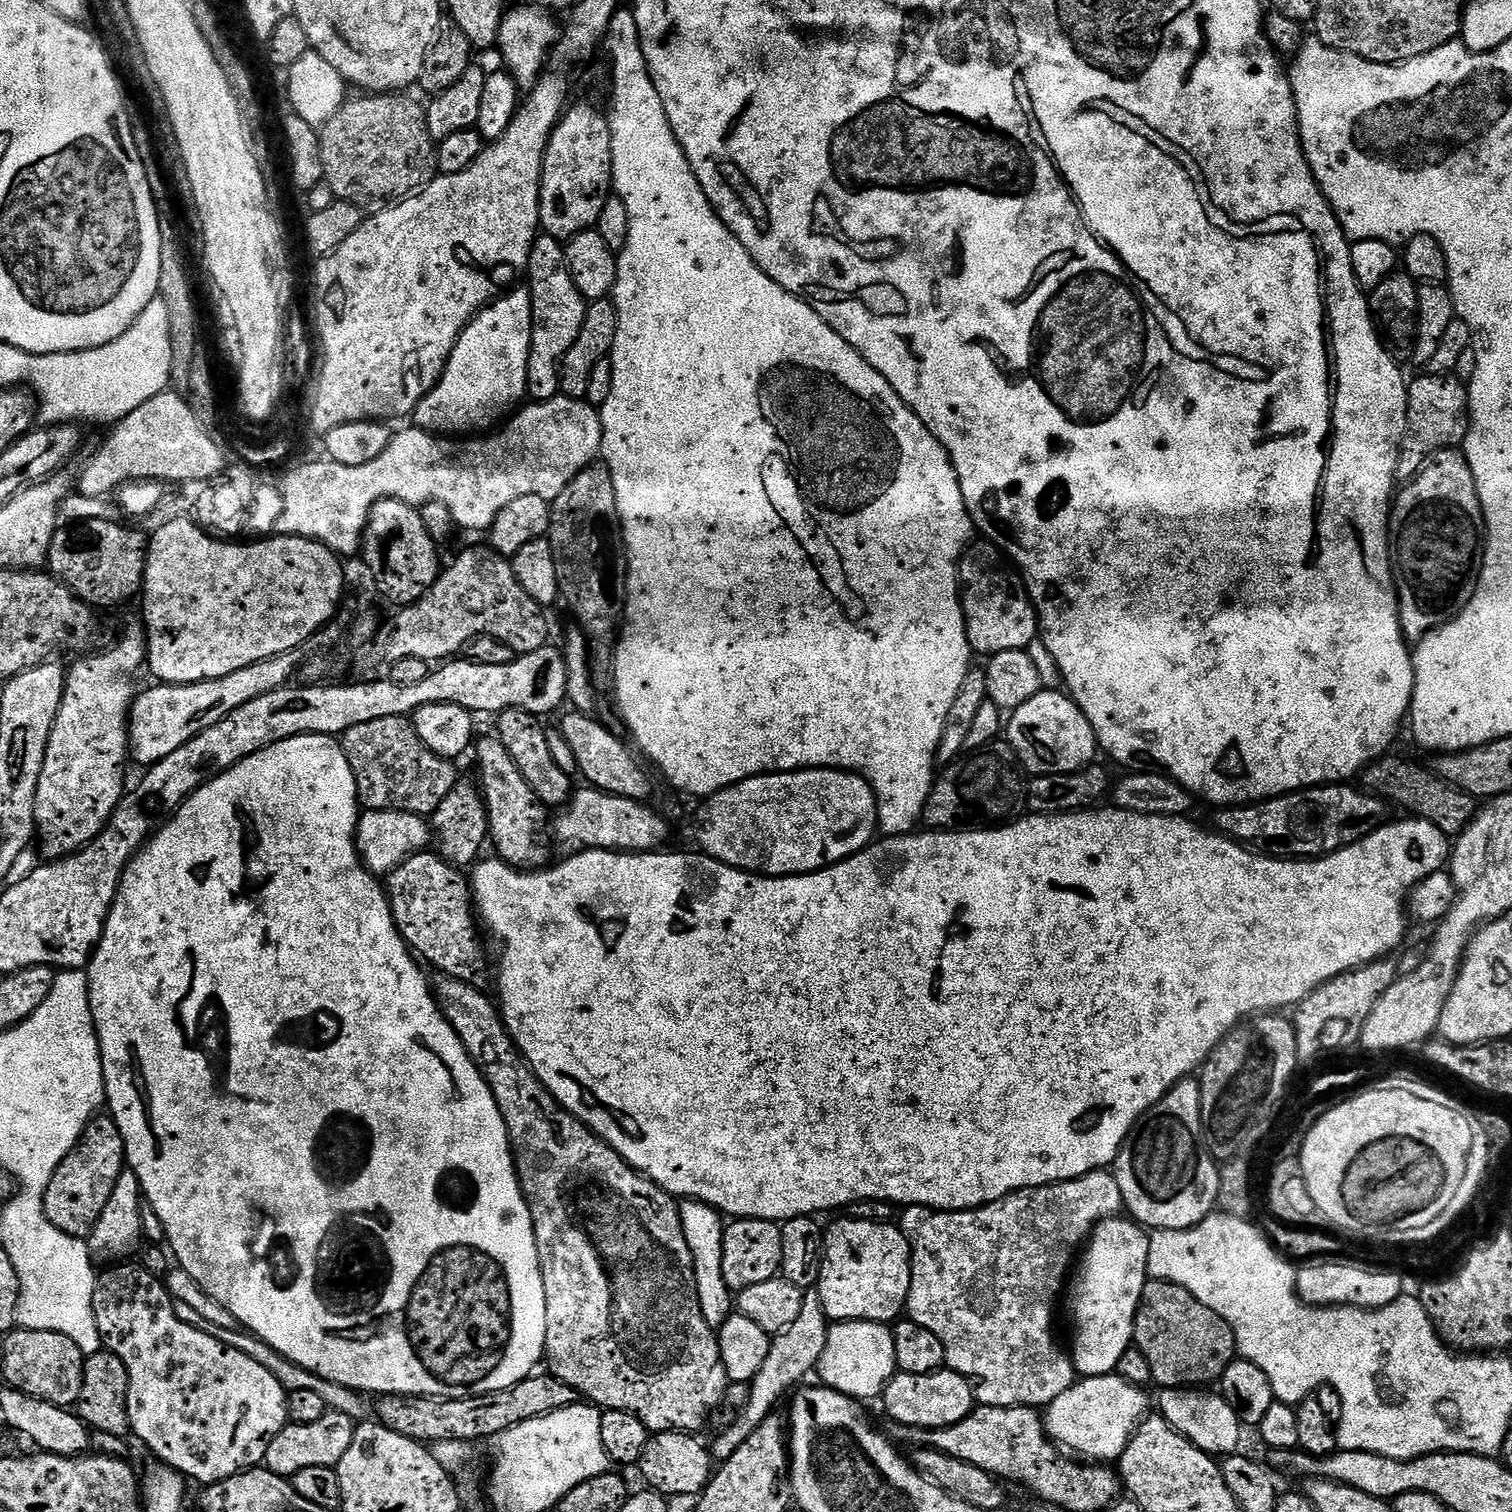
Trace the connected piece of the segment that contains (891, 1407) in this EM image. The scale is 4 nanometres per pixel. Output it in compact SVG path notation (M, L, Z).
M941 1370L930 1374L910 1374L897 1371L884 1387L882 1401L889 1421L905 1424L908 1428L945 1428L962 1422L974 1407L974 1384L961 1372Z

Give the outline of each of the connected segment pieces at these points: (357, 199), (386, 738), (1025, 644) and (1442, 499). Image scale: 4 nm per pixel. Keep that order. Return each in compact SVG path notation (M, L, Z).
M364 94L361 100L349 99L338 114L323 125L320 132L324 180L334 190L337 200L357 204L366 214L375 214L417 196L430 181L436 179L437 141L428 129L425 105L411 100L408 94Z
M406 716L378 718L378 722L354 726L354 730L344 733L342 747L356 779L356 795L365 809L413 812L427 817L458 782L457 765L434 754L418 738L411 719Z
M991 542L969 543L964 550L964 555L958 561L958 575L960 577L960 605L964 608L964 621L968 631L968 640L972 644L973 653L991 658L1002 654L1006 650L1018 650L1019 652L1031 649L1032 643L1038 640L1041 631L1040 618L1036 614L1036 608L1028 596L1028 590L1024 587L1024 577L1006 559L1003 552Z
M1441 448L1431 453L1432 461L1413 478L1412 484L1397 491L1394 496L1394 503L1388 517L1388 558L1392 562L1392 579L1396 581L1396 596L1400 599L1400 624L1404 628L1404 635L1409 641L1419 642L1434 629L1440 628L1457 616L1468 604L1469 598L1476 589L1476 577L1478 575L1478 557L1482 552L1482 525L1484 523L1484 511L1480 509L1478 490L1474 482L1474 474L1470 470L1468 460L1463 451L1456 448Z

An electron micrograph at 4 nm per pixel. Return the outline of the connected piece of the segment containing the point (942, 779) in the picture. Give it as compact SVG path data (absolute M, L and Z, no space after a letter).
M997 738L986 750L965 755L943 771L933 783L924 808L922 820L929 829L979 830L1003 826L1011 824L1025 811L1028 803L1026 769L1007 739Z

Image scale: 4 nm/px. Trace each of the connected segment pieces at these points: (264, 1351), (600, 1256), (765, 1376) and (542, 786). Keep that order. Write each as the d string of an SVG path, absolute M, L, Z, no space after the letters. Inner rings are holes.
M175 1302L175 1305L178 1319L190 1326L194 1326L194 1330L202 1330L202 1334L210 1334L210 1338L218 1338L218 1342L222 1342L234 1350L242 1350L242 1354L246 1354L246 1358L254 1358L254 1362L258 1362L258 1366L266 1366L266 1370L270 1370L270 1374L274 1374L274 1378L278 1378L278 1382L282 1382L282 1386L288 1393L294 1390L314 1390L322 1398L326 1398L331 1411L341 1412L353 1418L359 1417L359 1412L364 1408L365 1397L356 1389L347 1388L338 1382L330 1382L326 1378L322 1378L318 1374L290 1362L290 1358L278 1354L278 1350L274 1350L269 1344L262 1342L247 1330L241 1330L239 1327L234 1330L222 1330L222 1326L214 1326L214 1322L202 1318L202 1314L198 1314L192 1307L186 1306L186 1302Z
M437 975L437 980L431 981L436 1004L445 1018L454 1026L462 1046L471 1054L473 1062L479 1066L480 1072L486 1078L494 1098L498 1102L498 1110L504 1115L508 1141L512 1143L514 1159L516 1161L516 1177L520 1179L520 1189L524 1191L524 1200L532 1215L532 1225L538 1246L540 1269L546 1290L546 1364L549 1364L551 1375L562 1382L574 1386L576 1393L581 1394L587 1401L601 1410L613 1408L626 1410L634 1414L647 1426L649 1433L657 1432L690 1432L699 1433L700 1427L708 1420L708 1415L716 1407L725 1403L728 1392L729 1379L726 1366L722 1362L720 1342L717 1333L702 1318L702 1306L698 1298L698 1282L694 1274L694 1258L690 1254L690 1246L686 1246L686 1234L682 1230L680 1210L677 1201L672 1198L662 1198L660 1187L648 1177L631 1168L616 1151L600 1136L596 1136L576 1116L572 1116L565 1108L561 1108L558 1101L544 1089L544 1083L537 1078L525 1059L520 1054L512 1035L504 1025L499 1007L484 992L479 992L475 983L459 980L453 976Z
M809 1291L804 1298L802 1314L798 1314L794 1326L790 1326L788 1331L779 1333L773 1339L770 1354L766 1354L766 1362L762 1362L762 1370L758 1370L758 1374L750 1382L749 1398L744 1408L739 1410L737 1420L716 1441L711 1441L712 1454L717 1461L728 1460L730 1454L734 1454L734 1450L738 1450L738 1446L742 1446L742 1442L746 1442L746 1438L750 1438L750 1434L754 1434L754 1430L762 1426L766 1417L777 1411L776 1403L788 1391L791 1393L801 1383L799 1380L803 1376L808 1376L811 1372L813 1375L817 1371L822 1358L822 1350L826 1350L829 1327L830 1321L824 1312L819 1291Z
M508 708L499 713L495 720L495 731L506 746L510 758L514 758L514 766L518 766L522 778L530 782L530 790L534 790L541 804L552 810L567 804L574 791L574 780L566 774L566 770L558 767L558 762L554 762L550 754L549 729L544 728L545 721L521 708Z

